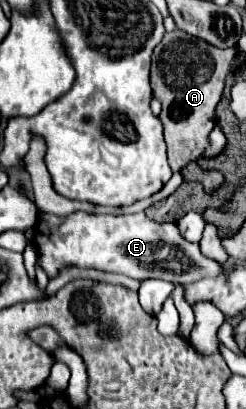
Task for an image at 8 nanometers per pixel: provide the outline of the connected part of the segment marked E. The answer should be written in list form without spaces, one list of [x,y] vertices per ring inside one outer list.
[[[41,214],[41,220],[35,226],[35,244],[41,256],[41,266],[49,278],[57,276],[57,272],[65,266],[79,266],[121,272],[139,282],[147,278],[161,278],[187,286],[203,278],[215,278],[225,270],[225,264],[207,258],[197,242],[187,242],[175,222],[153,222],[145,214]]]

